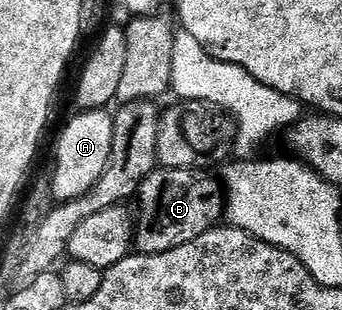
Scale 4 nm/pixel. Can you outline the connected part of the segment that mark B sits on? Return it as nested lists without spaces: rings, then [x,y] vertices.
[[[156,167],[139,187],[133,248],[140,256],[165,254],[193,238],[201,238],[225,216],[225,188],[218,175],[201,168]]]

